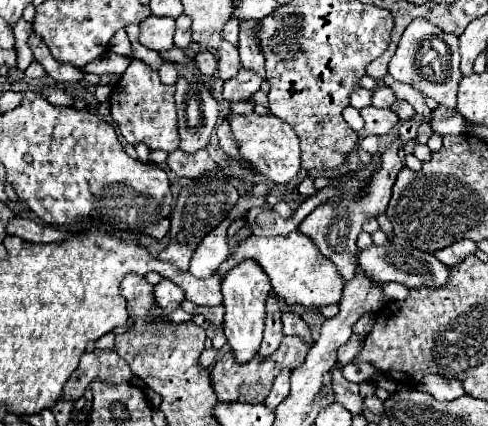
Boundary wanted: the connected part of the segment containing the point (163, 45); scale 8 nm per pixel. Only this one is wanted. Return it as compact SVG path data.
M147 17L141 25L139 43L153 51L163 51L173 47L173 35L175 35L175 21L171 17Z

